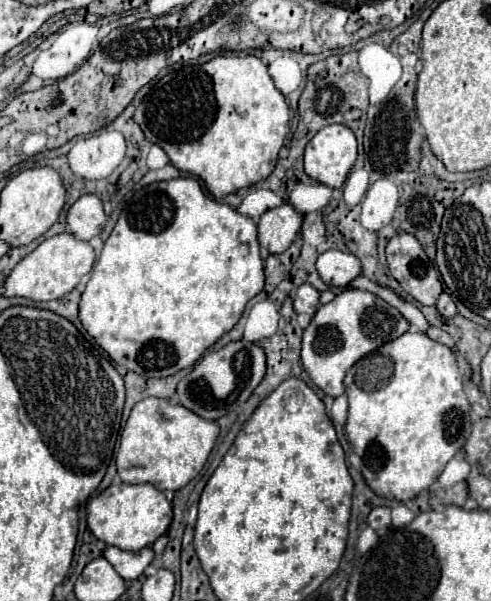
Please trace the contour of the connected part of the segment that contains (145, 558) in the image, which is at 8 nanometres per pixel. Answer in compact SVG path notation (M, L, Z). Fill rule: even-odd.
M106 547L104 557L112 563L112 567L126 581L132 581L132 579L138 579L144 573L144 569L152 563L154 551L152 551L152 547L144 547L142 551L136 551L136 553L124 551L124 549L118 549L118 547Z

